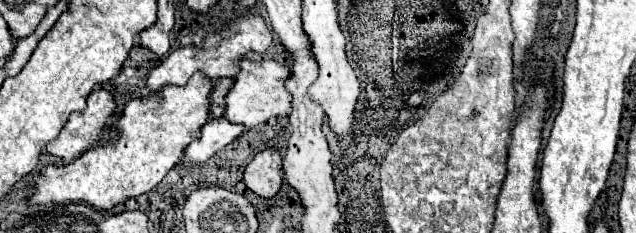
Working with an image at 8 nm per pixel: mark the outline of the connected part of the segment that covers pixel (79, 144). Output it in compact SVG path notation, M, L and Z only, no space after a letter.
M94 88L88 96L88 106L82 112L74 112L64 126L62 134L52 140L46 150L66 162L76 160L82 152L94 148L100 142L100 134L114 114L114 98L104 88Z

